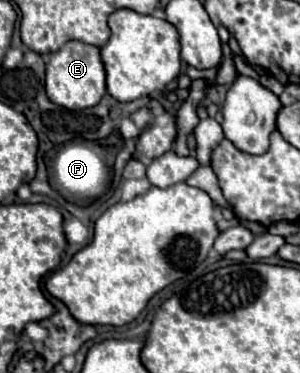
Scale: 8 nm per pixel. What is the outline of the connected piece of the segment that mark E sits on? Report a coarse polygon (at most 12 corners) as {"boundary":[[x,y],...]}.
{"boundary":[[68,41],[46,63],[50,101],[72,111],[106,95],[100,49]]}

